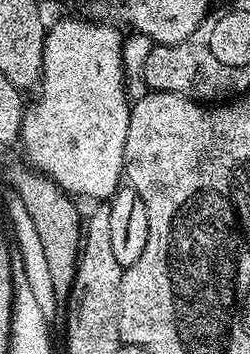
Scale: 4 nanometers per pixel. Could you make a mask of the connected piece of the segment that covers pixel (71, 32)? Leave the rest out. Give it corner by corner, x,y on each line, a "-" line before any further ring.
63,18
47,26
43,76
39,79
34,95
35,103
32,106
30,103
23,111
21,147
31,161
28,163
39,173
53,179
68,194
84,194
87,198
107,200
119,189
125,178
123,153
125,132
129,132
131,102
127,96
127,85
123,83
124,35
106,21
95,21
99,22
90,22
87,18

